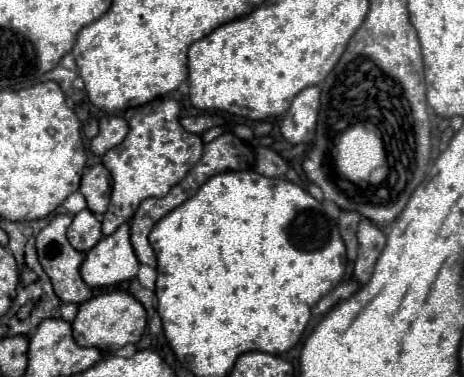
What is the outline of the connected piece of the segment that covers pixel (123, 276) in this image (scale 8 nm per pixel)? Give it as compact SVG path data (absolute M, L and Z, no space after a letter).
M122 224L114 234L100 240L90 254L92 256L86 256L80 264L80 276L90 288L114 286L138 274L140 262L132 252L128 224Z

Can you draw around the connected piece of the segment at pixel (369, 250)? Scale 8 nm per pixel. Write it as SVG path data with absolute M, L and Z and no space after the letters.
M362 220L358 226L358 258L354 264L354 280L358 284L366 284L370 280L374 264L384 244L386 234L380 228L376 228L370 220Z

